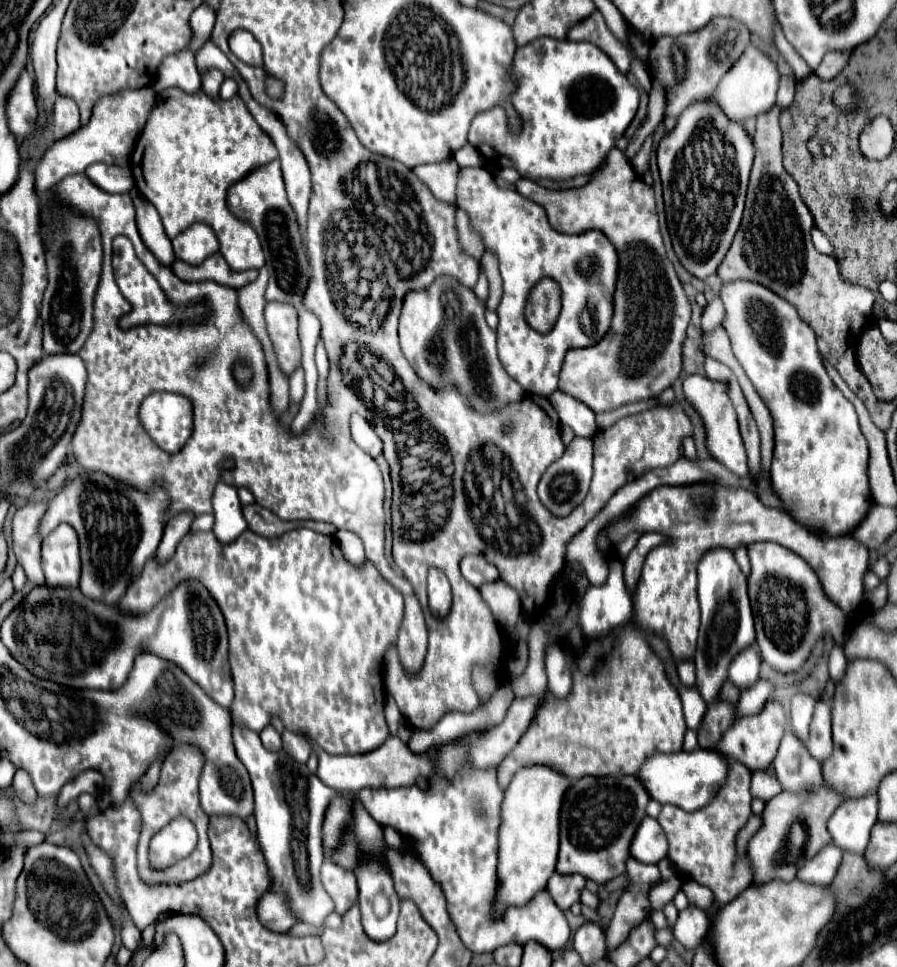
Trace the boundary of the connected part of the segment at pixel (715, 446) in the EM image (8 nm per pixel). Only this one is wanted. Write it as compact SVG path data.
M690 374L684 378L684 396L686 400L692 404L692 408L700 414L704 430L706 430L706 448L710 452L710 456L714 460L718 460L720 464L724 464L730 472L738 474L740 478L744 478L748 474L748 466L746 466L746 452L742 446L742 438L738 432L738 422L736 422L736 412L734 406L726 394L726 386L720 382L712 382L706 376L698 376L698 374Z

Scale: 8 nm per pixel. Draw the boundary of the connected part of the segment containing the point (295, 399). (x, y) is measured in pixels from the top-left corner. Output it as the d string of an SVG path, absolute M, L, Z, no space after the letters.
M298 368L290 376L290 402L292 404L300 404L302 398L304 398L304 370Z

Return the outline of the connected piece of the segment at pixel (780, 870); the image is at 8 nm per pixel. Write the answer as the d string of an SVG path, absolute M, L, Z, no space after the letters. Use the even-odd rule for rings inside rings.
M822 786L818 792L812 794L790 794L790 792L780 792L772 800L766 802L766 808L762 812L762 828L754 834L754 838L748 842L748 860L752 866L754 874L754 884L766 884L774 878L790 882L794 880L798 868L816 856L824 846L830 844L830 834L826 830L826 822L836 810L836 806L842 804L842 798L834 794L828 786ZM794 822L800 822L806 834L806 842L798 850L798 854L788 854L788 836L790 828Z

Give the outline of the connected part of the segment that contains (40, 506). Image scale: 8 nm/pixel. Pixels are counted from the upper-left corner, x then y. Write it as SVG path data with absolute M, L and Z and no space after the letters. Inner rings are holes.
M30 502L14 514L12 522L14 554L18 558L18 564L26 570L28 580L32 580L34 584L44 584L44 574L40 568L40 538L36 526L46 508L48 502Z

